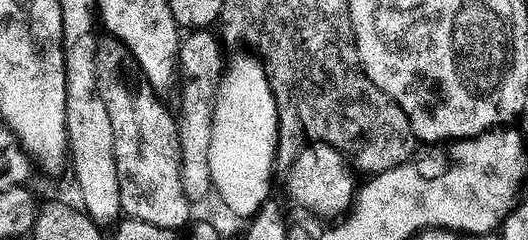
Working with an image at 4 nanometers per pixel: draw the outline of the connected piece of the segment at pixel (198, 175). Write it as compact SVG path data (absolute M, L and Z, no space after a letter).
M205 29L205 30L191 30L189 32L189 34L186 35L186 36L188 36L187 39L186 39L186 36L185 36L185 38L183 38L181 40L180 46L178 48L178 65L179 65L179 68L180 68L180 91L181 91L181 87L182 87L182 115L181 115L181 111L180 111L180 120L178 122L178 136L180 137L180 145L182 146L181 183L184 185L184 193L185 193L185 196L188 197L188 199L191 201L191 204L194 204L194 205L198 205L198 202L204 200L209 194L212 195L213 194L213 191L214 191L213 190L213 183L211 181L212 137L214 136L214 118L216 117L216 109L218 108L218 93L222 89L222 77L223 77L223 74L224 74L224 62L222 63L222 47L223 47L223 44L220 42L220 39L219 39L219 43L220 44L218 44L218 39L217 39L216 36L213 35L213 33L214 33L214 31L213 30L210 30L210 29Z

